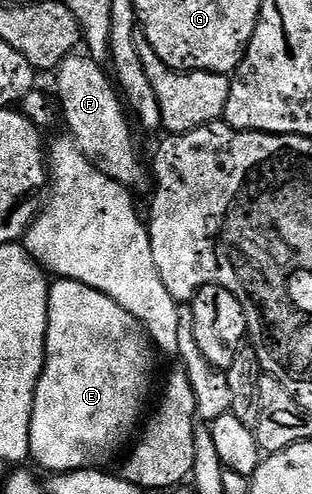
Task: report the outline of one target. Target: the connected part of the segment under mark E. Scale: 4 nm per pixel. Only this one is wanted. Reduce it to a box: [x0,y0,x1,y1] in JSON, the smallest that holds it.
[31,280,154,476]

